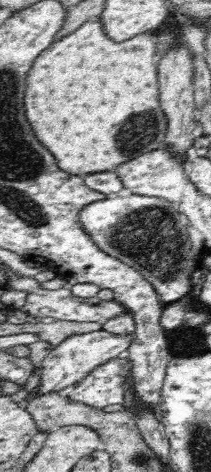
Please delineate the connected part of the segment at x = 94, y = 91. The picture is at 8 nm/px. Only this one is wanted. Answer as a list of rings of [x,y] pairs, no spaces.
[[[100,20],[95,22],[85,22],[81,24],[77,30],[73,30],[73,34],[61,38],[59,41],[54,41],[50,48],[47,48],[35,58],[37,62],[30,68],[29,76],[27,76],[27,90],[25,90],[24,111],[29,120],[29,124],[33,126],[33,132],[37,136],[37,140],[49,150],[49,152],[56,158],[59,168],[67,174],[74,174],[75,176],[85,176],[85,174],[93,174],[93,172],[111,172],[123,162],[129,162],[131,158],[137,158],[141,154],[153,152],[157,148],[164,146],[166,135],[166,116],[160,105],[160,92],[158,88],[158,47],[152,33],[143,33],[133,36],[129,40],[123,42],[113,42],[105,33]]]

